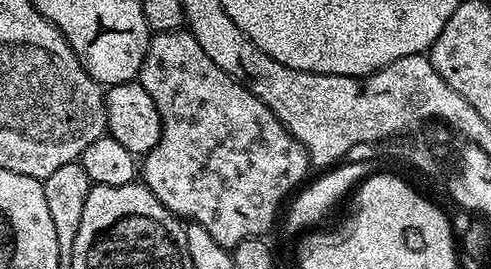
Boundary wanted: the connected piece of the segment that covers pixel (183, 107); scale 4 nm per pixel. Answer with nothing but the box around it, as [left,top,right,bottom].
[137,29,309,251]

